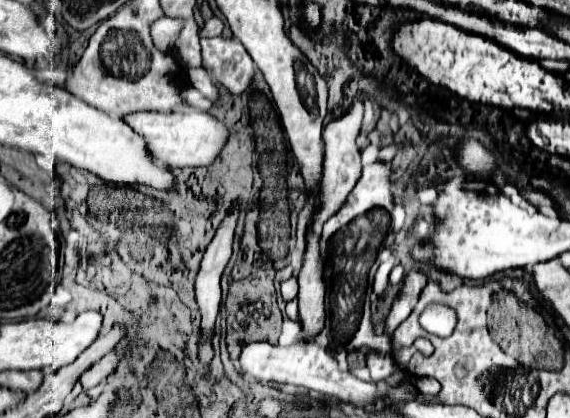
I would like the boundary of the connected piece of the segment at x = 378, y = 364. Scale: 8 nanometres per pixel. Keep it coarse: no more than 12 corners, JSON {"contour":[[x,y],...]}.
{"contour":[[388,355],[366,357],[374,383],[390,379],[396,363]]}

